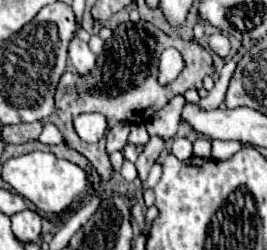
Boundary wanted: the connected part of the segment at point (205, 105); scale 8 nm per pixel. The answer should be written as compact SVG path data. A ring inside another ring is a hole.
M237 53L235 57L231 57L231 59L225 63L225 67L221 69L221 77L219 77L219 81L215 83L215 87L209 91L209 95L207 95L205 99L199 99L197 107L199 107L201 111L213 111L213 109L219 109L219 107L221 107L221 103L223 103L223 99L225 99L225 91L227 91L229 79L231 79L231 75L233 75L233 71L235 71L235 65L237 65L237 61L241 59L241 55L243 55L243 53Z

